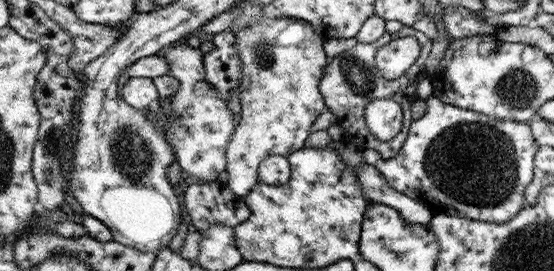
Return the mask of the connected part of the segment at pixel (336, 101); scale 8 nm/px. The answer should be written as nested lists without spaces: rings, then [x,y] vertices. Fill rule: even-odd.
[[[403,25],[398,32],[383,34],[383,36],[375,42],[358,43],[354,48],[342,54],[337,54],[337,56],[331,60],[331,64],[326,66],[324,70],[319,87],[321,88],[323,99],[326,100],[327,108],[337,117],[337,123],[343,127],[344,133],[341,139],[343,144],[357,146],[357,148],[362,151],[376,150],[383,160],[394,158],[399,153],[409,134],[409,129],[413,121],[410,106],[416,100],[417,86],[423,81],[423,78],[425,78],[423,68],[425,69],[426,61],[432,50],[433,43],[434,42],[429,40],[423,32],[415,30],[414,27]],[[405,36],[413,36],[419,41],[421,54],[419,54],[419,58],[416,59],[416,62],[408,68],[408,71],[399,78],[386,79],[375,67],[374,59],[377,57],[378,51],[381,47],[385,46],[385,44]],[[379,98],[395,100],[402,108],[402,129],[399,131],[399,134],[389,142],[377,140],[373,134],[369,132],[369,128],[367,128],[365,122],[365,106],[367,106],[369,102]]]

